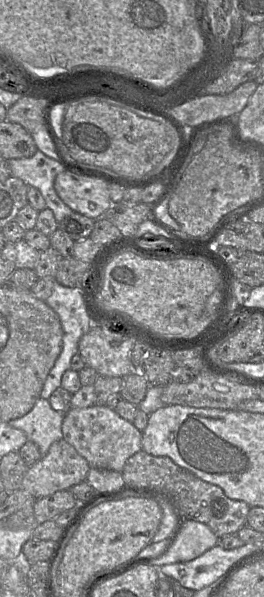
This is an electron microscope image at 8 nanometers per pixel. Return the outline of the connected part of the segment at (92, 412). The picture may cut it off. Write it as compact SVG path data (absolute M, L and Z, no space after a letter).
M105 405L69 409L64 414L62 433L63 439L87 460L91 468L122 472L126 461L142 450L142 432Z

